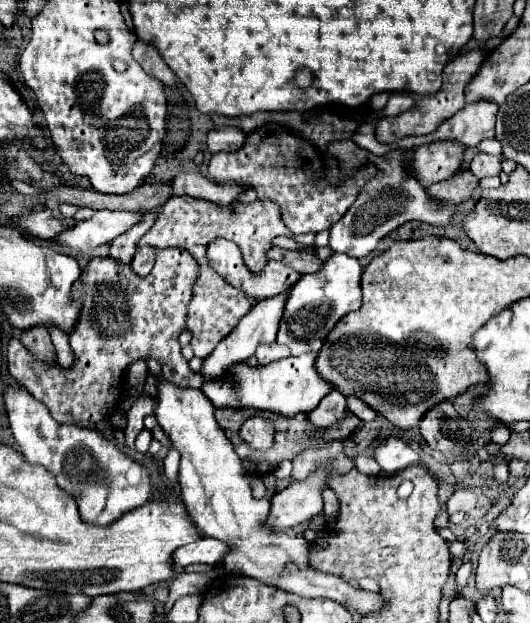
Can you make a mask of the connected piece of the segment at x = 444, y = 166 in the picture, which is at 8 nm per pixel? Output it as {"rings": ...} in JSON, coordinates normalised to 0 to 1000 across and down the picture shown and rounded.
{"rings":[[[858,226],[809,230],[783,239],[775,255],[783,287],[791,287],[798,300],[809,300],[817,294],[855,284],[870,268],[874,242],[877,239]]]}

